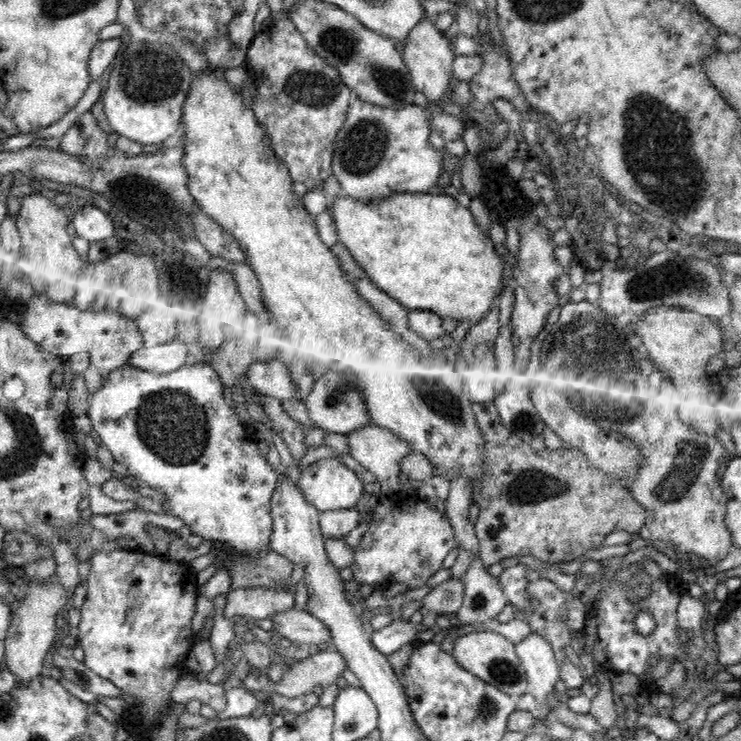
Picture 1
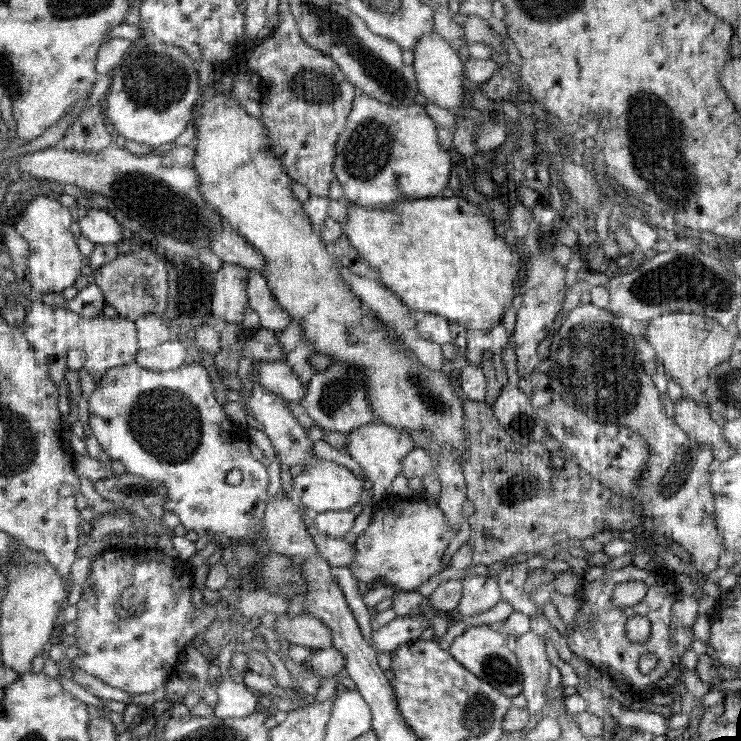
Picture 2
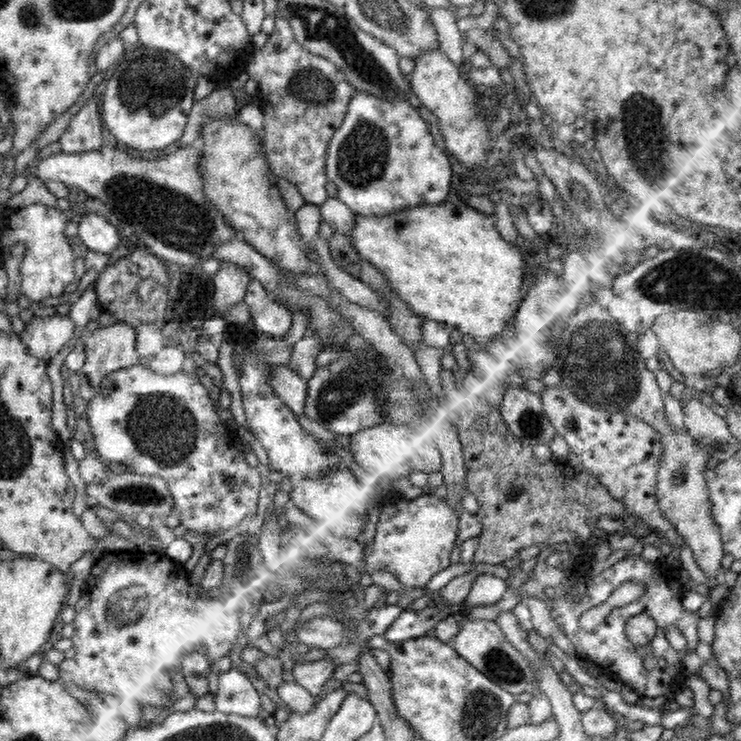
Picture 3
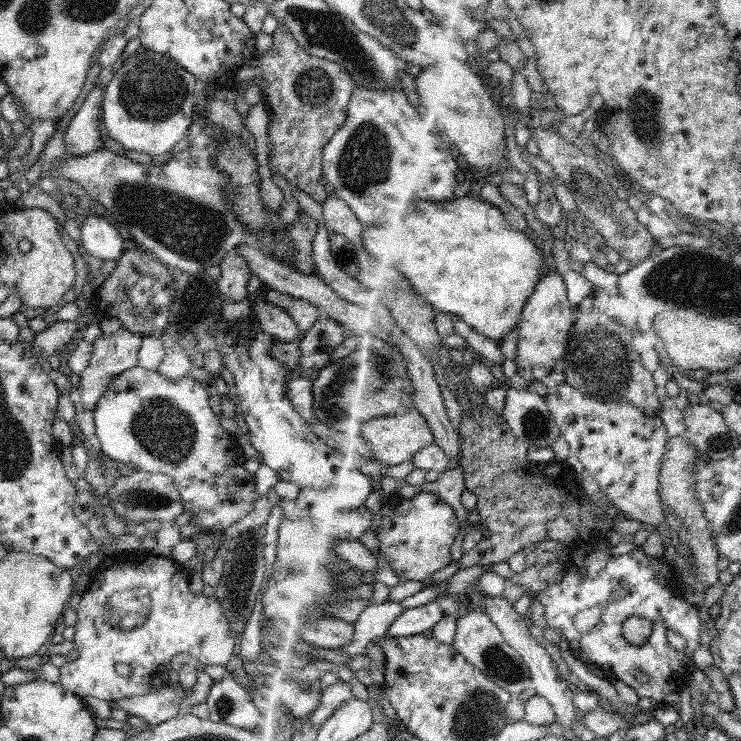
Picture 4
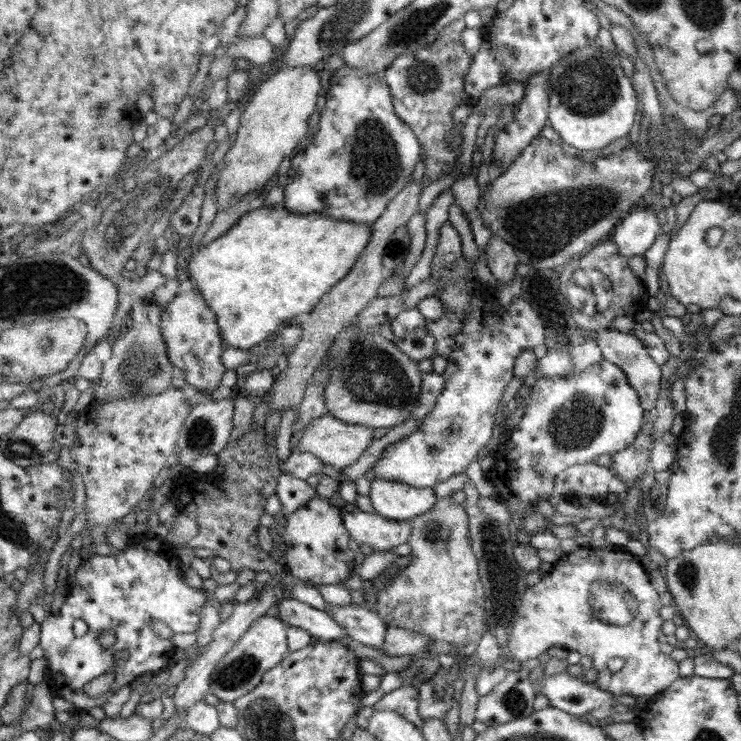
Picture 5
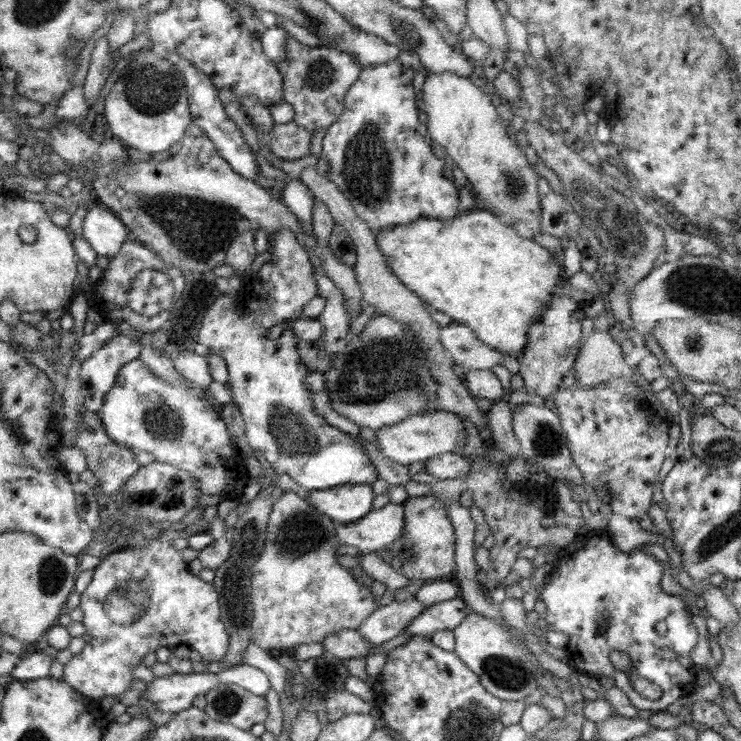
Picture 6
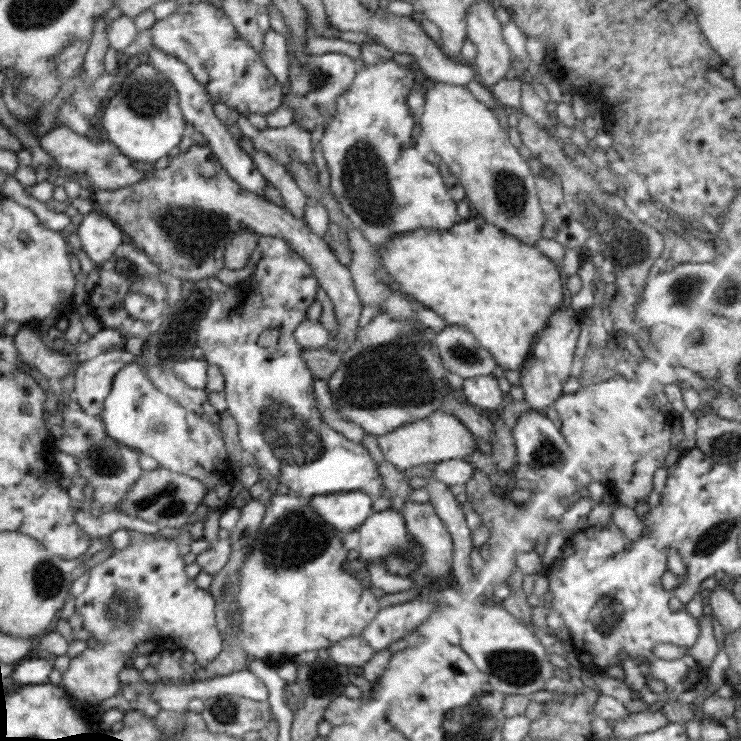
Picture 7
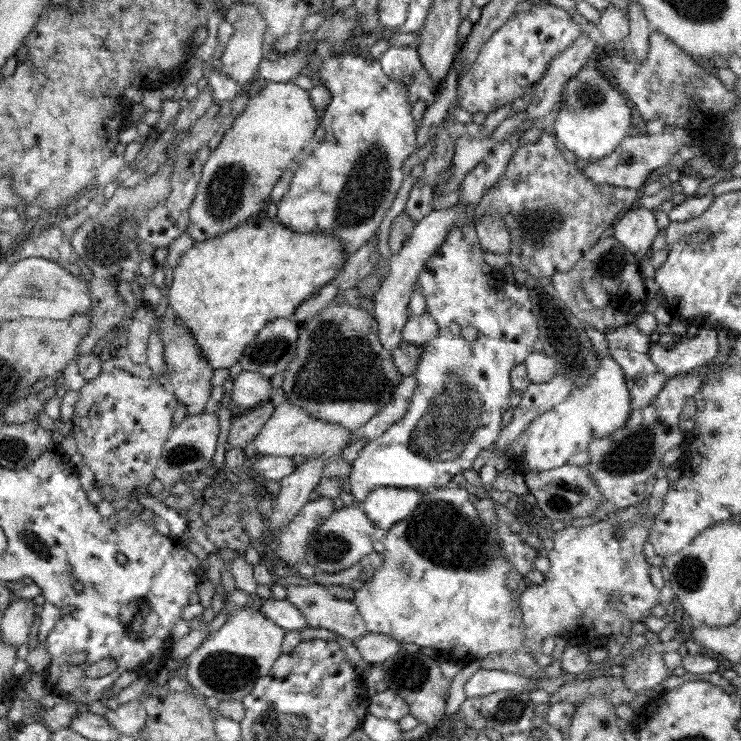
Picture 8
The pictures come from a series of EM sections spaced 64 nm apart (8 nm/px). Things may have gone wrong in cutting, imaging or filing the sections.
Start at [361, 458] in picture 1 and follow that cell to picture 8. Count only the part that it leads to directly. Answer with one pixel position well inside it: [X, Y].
[290, 431]

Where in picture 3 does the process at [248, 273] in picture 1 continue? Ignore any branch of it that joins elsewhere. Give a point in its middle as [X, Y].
[273, 320]

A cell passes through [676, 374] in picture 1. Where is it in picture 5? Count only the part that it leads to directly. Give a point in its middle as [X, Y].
[25, 354]

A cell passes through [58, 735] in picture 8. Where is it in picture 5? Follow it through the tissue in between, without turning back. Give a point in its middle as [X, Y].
[89, 740]

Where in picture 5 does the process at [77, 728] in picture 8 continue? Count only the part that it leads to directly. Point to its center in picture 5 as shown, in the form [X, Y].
[133, 731]

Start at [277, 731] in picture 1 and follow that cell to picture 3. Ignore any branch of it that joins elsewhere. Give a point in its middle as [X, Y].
[292, 735]

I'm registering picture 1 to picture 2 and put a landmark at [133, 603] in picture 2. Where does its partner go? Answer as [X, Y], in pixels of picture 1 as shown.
[139, 604]

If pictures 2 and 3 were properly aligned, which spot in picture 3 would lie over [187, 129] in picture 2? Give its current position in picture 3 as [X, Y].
[184, 132]

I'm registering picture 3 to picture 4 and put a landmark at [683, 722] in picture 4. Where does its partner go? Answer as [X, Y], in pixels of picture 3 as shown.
[684, 725]

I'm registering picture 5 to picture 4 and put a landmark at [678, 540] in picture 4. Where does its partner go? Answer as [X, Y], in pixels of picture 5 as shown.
[64, 546]

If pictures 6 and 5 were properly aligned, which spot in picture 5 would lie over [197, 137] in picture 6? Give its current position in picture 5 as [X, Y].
[543, 137]

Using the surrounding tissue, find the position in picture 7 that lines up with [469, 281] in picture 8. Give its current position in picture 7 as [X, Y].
[267, 286]

